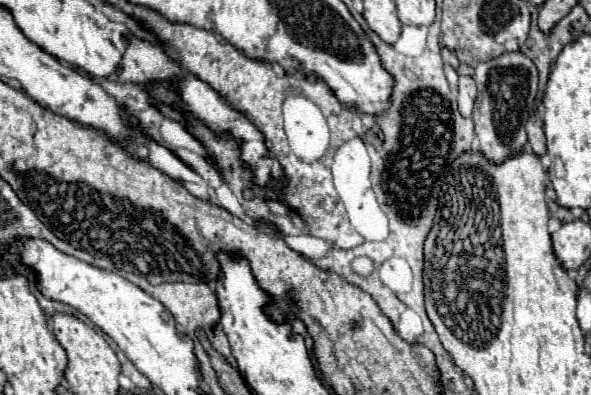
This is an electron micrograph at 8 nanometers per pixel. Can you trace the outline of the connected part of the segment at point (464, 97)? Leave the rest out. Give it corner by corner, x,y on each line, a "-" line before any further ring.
459,77
459,97
457,97
457,101
459,101
459,113
463,117
471,117
475,95
477,95
475,81
471,77

